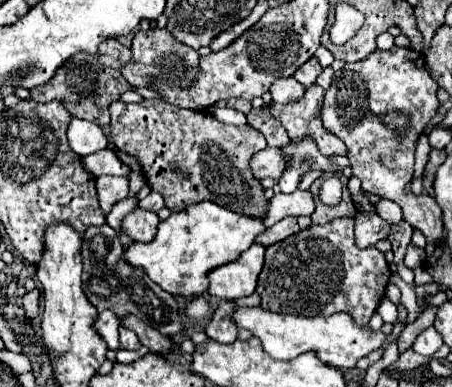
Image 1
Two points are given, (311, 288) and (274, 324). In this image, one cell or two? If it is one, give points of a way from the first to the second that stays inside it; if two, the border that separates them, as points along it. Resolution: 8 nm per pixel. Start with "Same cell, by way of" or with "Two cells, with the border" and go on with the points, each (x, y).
Two cells, with the border (260, 306), (262, 309), (272, 313), (302, 317), (328, 316), (344, 311), (344, 313), (351, 315), (358, 325), (368, 326)

